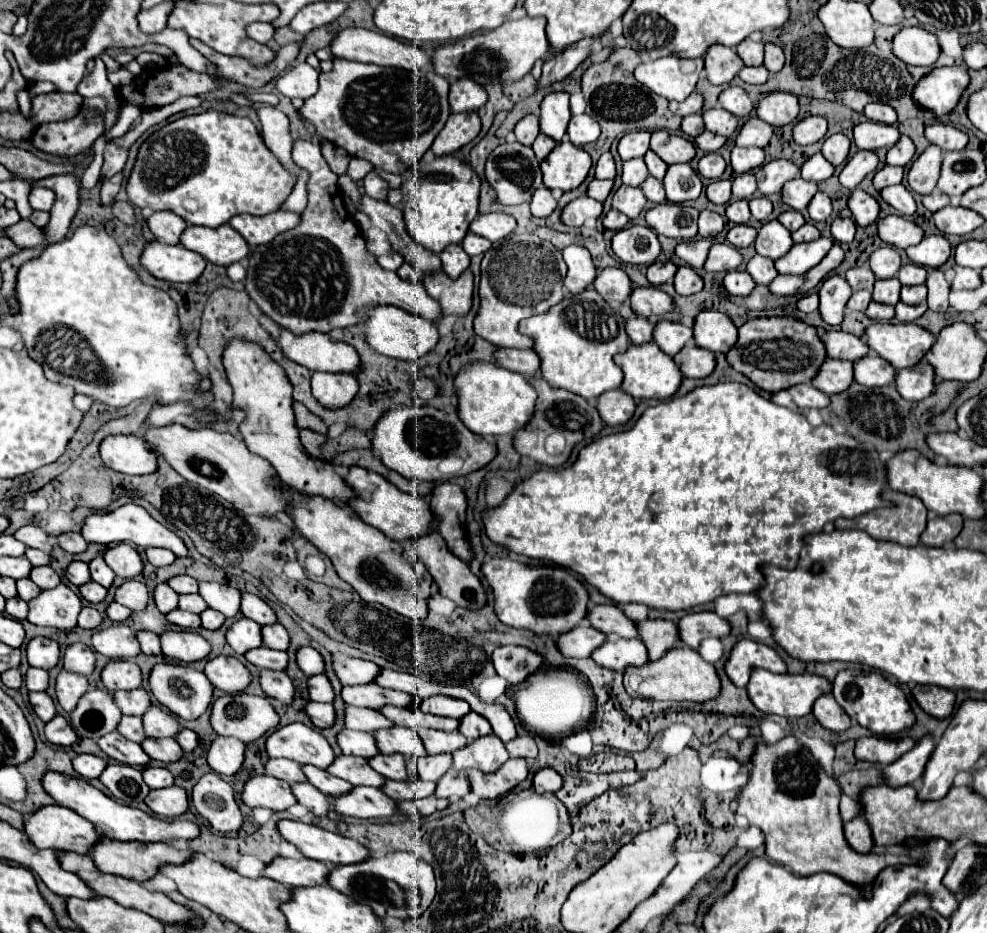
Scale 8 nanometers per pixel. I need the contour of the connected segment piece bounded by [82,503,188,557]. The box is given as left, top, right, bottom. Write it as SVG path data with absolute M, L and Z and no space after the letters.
M126 503L110 513L92 513L82 527L82 535L88 543L102 543L102 545L134 543L140 547L164 547L164 549L170 549L172 553L176 553L178 557L188 557L188 549L186 549L184 541L174 531L170 531L168 527L164 527L162 523L152 519L146 509L142 509L134 503Z

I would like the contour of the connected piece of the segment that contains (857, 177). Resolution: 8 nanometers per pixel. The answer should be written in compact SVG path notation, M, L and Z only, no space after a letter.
M858 151L842 169L840 173L840 183L846 189L856 189L860 181L868 175L874 173L878 167L878 155L874 151Z

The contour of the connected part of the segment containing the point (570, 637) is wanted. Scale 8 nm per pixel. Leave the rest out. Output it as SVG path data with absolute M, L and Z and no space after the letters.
M584 621L576 629L558 637L558 649L566 657L590 657L598 647L606 643L606 639L606 633L590 627L590 623Z

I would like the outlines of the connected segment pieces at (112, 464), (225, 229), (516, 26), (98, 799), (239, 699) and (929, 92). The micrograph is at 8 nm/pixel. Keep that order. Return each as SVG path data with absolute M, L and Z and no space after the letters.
M134 435L106 437L100 445L100 457L110 469L126 475L150 475L158 471L158 455L142 437Z
M228 223L218 229L188 225L182 233L182 245L220 267L228 267L250 255L248 243Z
M522 17L516 21L508 21L496 31L478 33L472 37L464 37L456 43L442 45L434 51L434 71L438 75L450 75L454 79L468 77L478 85L488 83L514 83L532 71L536 61L548 61L554 53L548 37L546 37L546 19L544 17Z
M48 773L44 775L44 789L56 799L60 801L60 805L76 811L80 817L88 819L90 823L94 823L94 827L108 839L116 839L116 841L142 841L142 843L152 843L152 841L166 841L170 837L176 839L196 839L200 835L200 827L192 821L164 821L152 815L146 815L140 809L116 803L114 799L106 797L102 791L98 791L96 787L92 787L88 781L84 779L74 779L74 777L66 777L66 775L56 775L56 773Z
M238 693L222 695L214 701L210 723L218 735L252 743L268 731L274 731L280 723L280 717L268 699Z
M936 67L916 85L916 101L936 117L948 115L960 101L970 77L966 67Z

